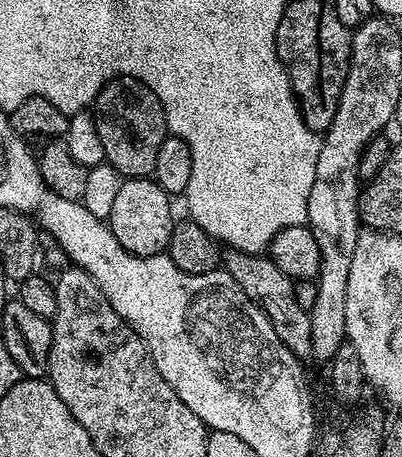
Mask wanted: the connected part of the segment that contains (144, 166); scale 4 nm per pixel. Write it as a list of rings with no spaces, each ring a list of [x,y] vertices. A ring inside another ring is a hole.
[[[123,76],[117,80],[110,80],[104,85],[92,108],[96,113],[93,119],[96,130],[99,131],[105,163],[111,164],[119,172],[119,177],[122,178],[149,177],[156,166],[156,154],[160,154],[160,146],[168,135],[166,115],[153,90],[144,86],[139,80],[133,80],[130,76]]]

